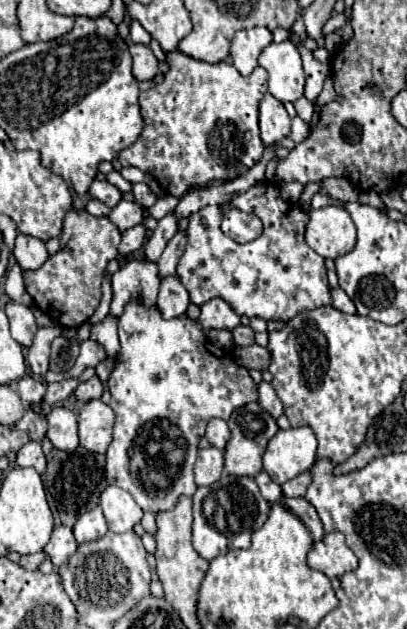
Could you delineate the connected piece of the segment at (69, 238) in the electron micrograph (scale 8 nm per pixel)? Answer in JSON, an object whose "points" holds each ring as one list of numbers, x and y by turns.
{"points":[[85,209,69,211,63,221,61,249,51,255,41,269,23,273,33,303,61,327,77,329,87,323,101,301,103,269,111,259,119,257,119,243,121,233,111,219,89,215]]}

